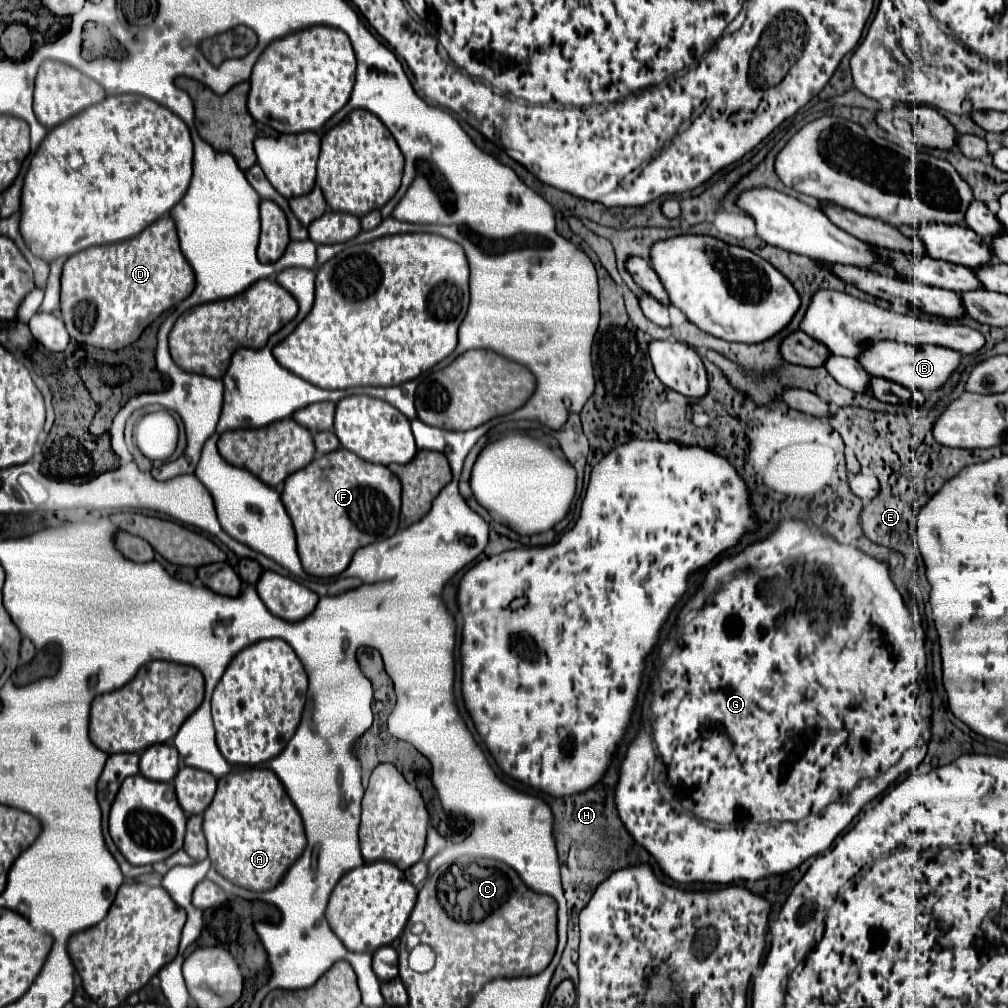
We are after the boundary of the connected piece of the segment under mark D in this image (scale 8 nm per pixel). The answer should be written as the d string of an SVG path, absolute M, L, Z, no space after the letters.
M165 215L163 219L155 221L151 227L141 231L139 237L113 245L95 245L83 249L81 253L71 255L63 267L61 277L61 315L69 335L75 341L99 349L117 351L121 349L117 347L121 345L121 335L123 335L123 347L137 341L147 325L151 325L163 311L187 299L193 289L195 289L195 273L179 249L175 221L169 215Z

